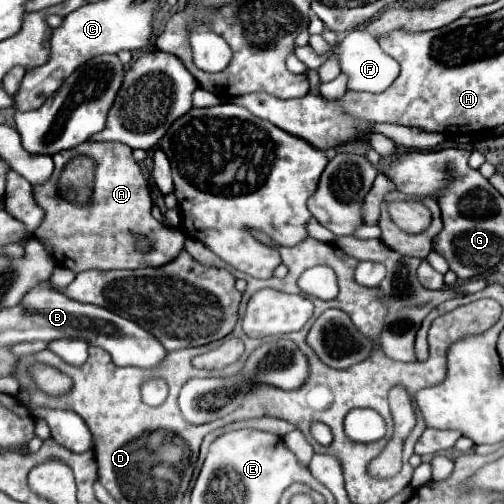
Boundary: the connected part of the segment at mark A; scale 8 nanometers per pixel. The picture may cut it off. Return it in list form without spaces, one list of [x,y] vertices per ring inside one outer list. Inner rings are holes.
[[[119,141],[103,143],[81,143],[75,149],[53,155],[55,171],[53,177],[39,187],[33,187],[37,203],[45,211],[43,223],[35,229],[35,237],[53,249],[53,257],[59,265],[69,269],[139,269],[139,267],[161,267],[173,261],[185,243],[185,233],[175,227],[161,225],[151,215],[151,193],[149,183],[141,173],[139,163],[131,155],[131,147]],[[73,157],[89,157],[95,161],[95,193],[89,203],[71,203],[59,195],[61,171]],[[137,237],[149,237],[153,249],[139,253],[135,249]]]

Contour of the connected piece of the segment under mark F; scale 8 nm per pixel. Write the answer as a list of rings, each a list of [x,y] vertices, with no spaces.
[[[357,27],[357,29],[349,31],[349,35],[341,41],[341,45],[333,47],[331,53],[339,55],[339,59],[341,59],[341,71],[349,75],[349,89],[353,89],[353,91],[381,93],[399,75],[397,61],[393,61],[393,57],[389,57],[387,53],[383,53],[383,49],[379,47],[377,39],[365,27]]]

